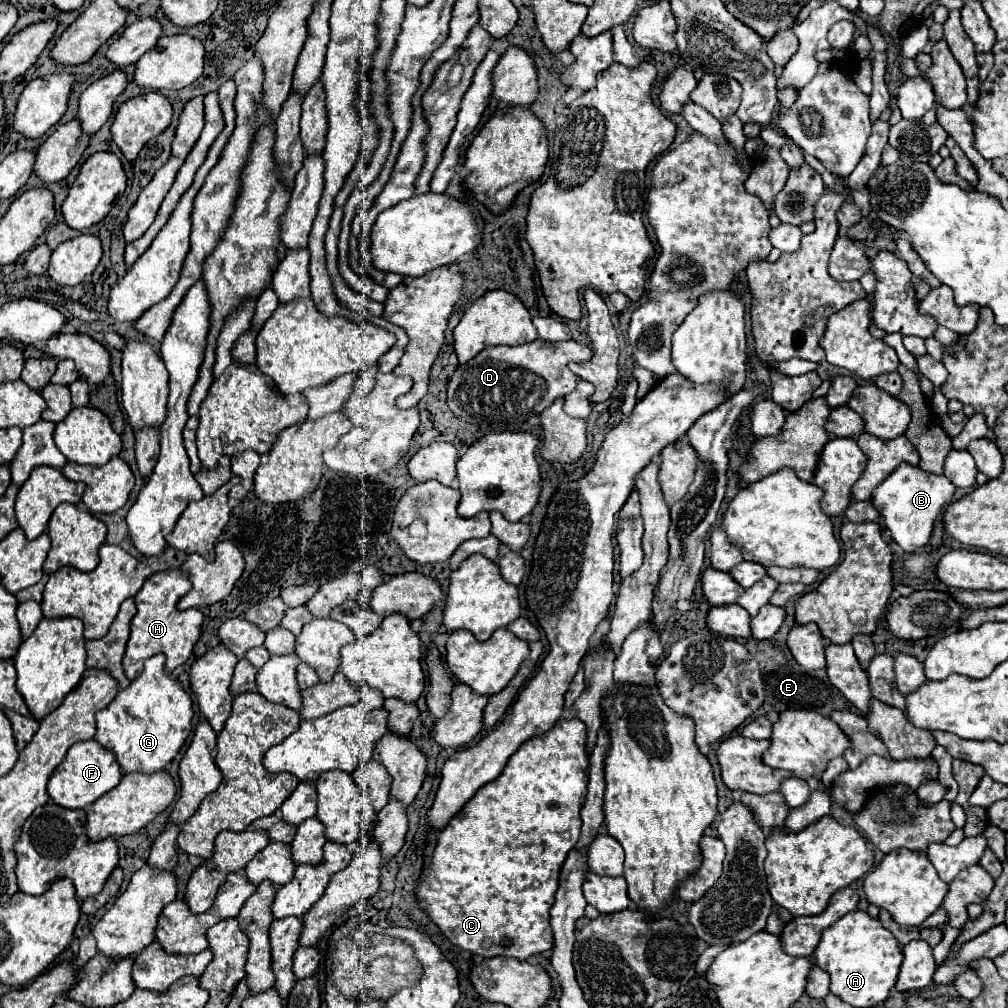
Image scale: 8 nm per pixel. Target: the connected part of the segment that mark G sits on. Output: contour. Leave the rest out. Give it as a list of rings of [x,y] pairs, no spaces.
[[[163,655],[149,657],[145,661],[145,671],[97,713],[97,731],[93,739],[115,755],[123,773],[157,773],[165,769],[191,731],[191,697],[175,677],[163,671],[163,663]]]

